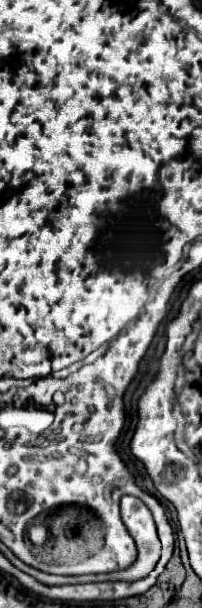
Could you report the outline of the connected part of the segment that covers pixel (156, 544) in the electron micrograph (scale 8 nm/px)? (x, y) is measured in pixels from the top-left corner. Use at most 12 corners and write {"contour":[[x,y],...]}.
{"contour":[[121,498],[121,520],[137,546],[131,568],[109,580],[145,578],[159,560],[161,542],[149,508]]}

